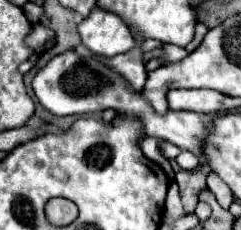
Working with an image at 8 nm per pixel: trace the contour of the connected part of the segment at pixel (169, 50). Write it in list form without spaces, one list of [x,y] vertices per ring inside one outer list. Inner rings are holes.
[[[164,45],[164,55],[162,55],[162,63],[176,63],[180,59],[184,59],[184,55],[188,55],[186,49],[176,47],[176,45]]]

